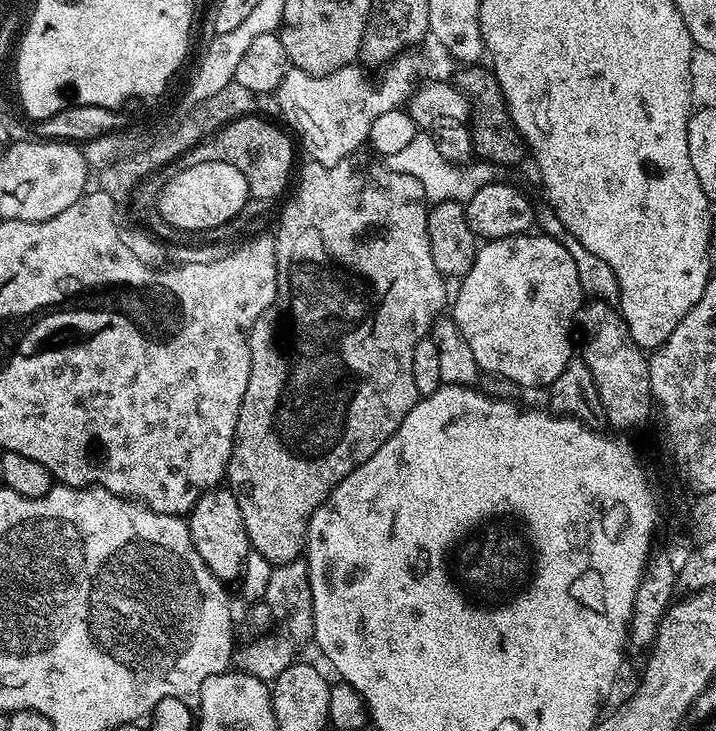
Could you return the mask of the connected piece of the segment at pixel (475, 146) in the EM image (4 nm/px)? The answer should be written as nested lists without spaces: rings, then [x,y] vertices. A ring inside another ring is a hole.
[[[477,62],[467,66],[457,67],[457,72],[450,76],[451,83],[468,99],[470,127],[472,130],[472,151],[481,161],[493,166],[500,164],[516,164],[525,159],[526,145],[520,137],[518,126],[508,113],[508,107],[502,94],[502,86],[498,86],[498,78],[491,67]]]

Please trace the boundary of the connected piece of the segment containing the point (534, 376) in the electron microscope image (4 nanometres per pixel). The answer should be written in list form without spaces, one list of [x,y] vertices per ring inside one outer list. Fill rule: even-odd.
[[[525,234],[522,236],[507,236],[501,240],[490,240],[481,243],[476,250],[474,266],[459,281],[460,289],[455,289],[454,299],[450,304],[450,319],[458,326],[462,338],[466,338],[466,346],[470,346],[470,354],[474,354],[474,362],[480,367],[481,373],[493,372],[502,378],[510,378],[510,382],[518,382],[521,389],[526,390],[530,386],[543,388],[550,386],[562,374],[562,370],[568,365],[574,356],[574,344],[572,348],[572,328],[574,332],[574,321],[582,307],[582,289],[579,284],[578,269],[574,259],[570,258],[570,252],[560,245],[554,238],[543,234]]]

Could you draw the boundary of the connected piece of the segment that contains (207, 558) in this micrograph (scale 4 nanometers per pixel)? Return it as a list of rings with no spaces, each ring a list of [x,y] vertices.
[[[227,487],[211,488],[198,498],[198,502],[187,517],[190,538],[206,566],[221,582],[239,581],[244,572],[244,562],[249,556],[250,545],[246,526],[242,522],[242,510]]]

